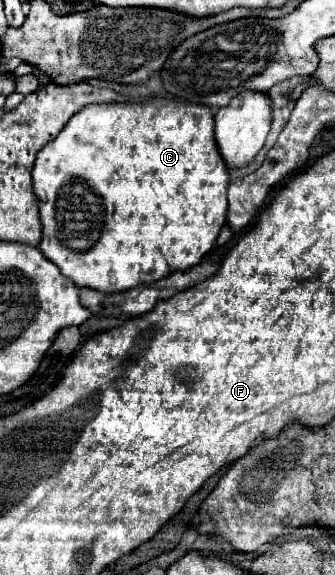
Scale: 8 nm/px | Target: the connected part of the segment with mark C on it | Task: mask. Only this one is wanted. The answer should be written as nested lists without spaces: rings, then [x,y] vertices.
[[[163,98],[145,102],[145,104],[135,104],[135,102],[91,104],[89,108],[83,108],[81,112],[77,112],[77,116],[69,120],[69,124],[59,132],[59,136],[39,150],[31,174],[33,174],[33,194],[37,196],[39,218],[43,224],[39,250],[47,260],[57,264],[61,274],[69,278],[77,288],[93,288],[105,294],[113,294],[113,292],[131,290],[139,284],[157,282],[179,270],[181,272],[189,270],[197,266],[203,260],[203,256],[211,250],[213,242],[219,236],[219,230],[225,224],[229,172],[225,172],[225,164],[221,164],[217,156],[217,146],[213,144],[213,112],[207,106],[177,104]]]

